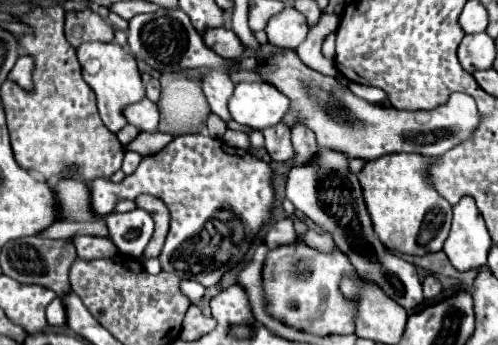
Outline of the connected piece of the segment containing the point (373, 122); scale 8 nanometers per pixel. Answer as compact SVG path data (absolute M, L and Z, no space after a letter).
M294 51L274 55L268 63L258 67L258 73L262 81L272 83L290 97L290 117L284 119L286 125L292 127L298 121L308 125L316 133L318 145L344 151L348 157L372 161L390 153L442 155L468 141L480 125L480 113L470 95L452 93L448 103L432 111L400 111L394 107L372 105L342 87L334 77L326 77L306 67Z

